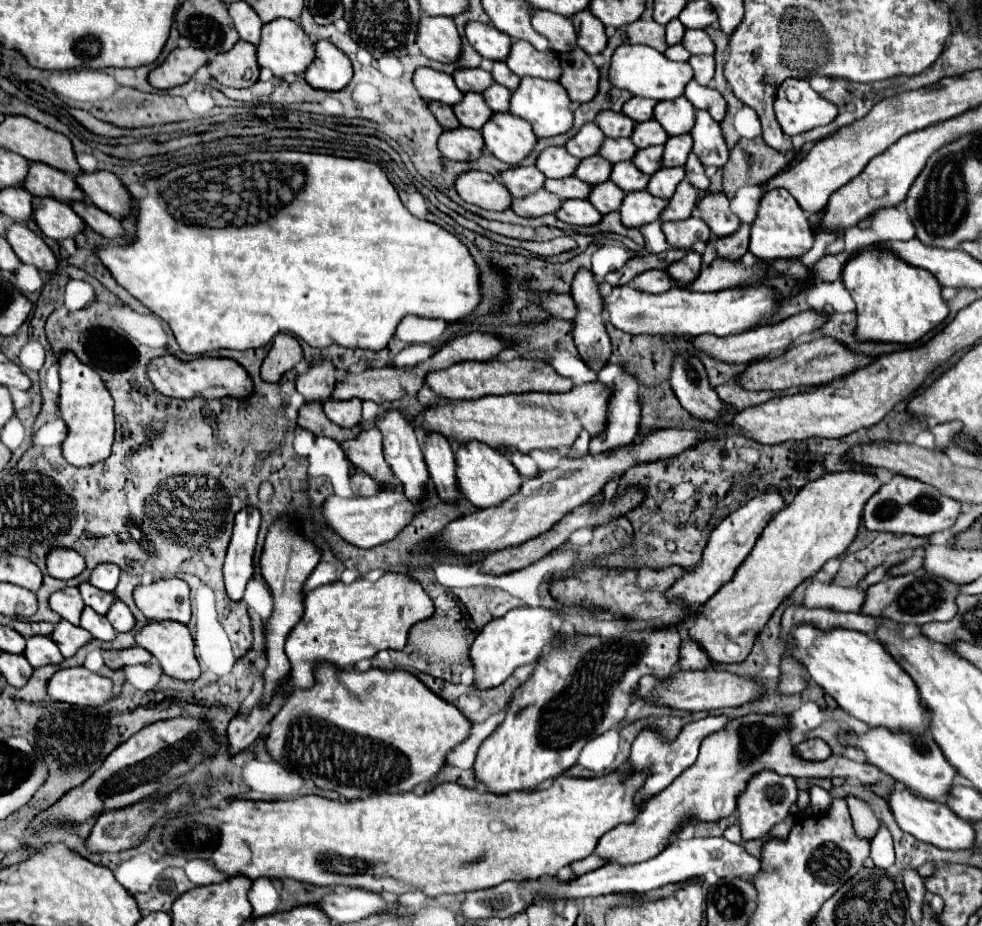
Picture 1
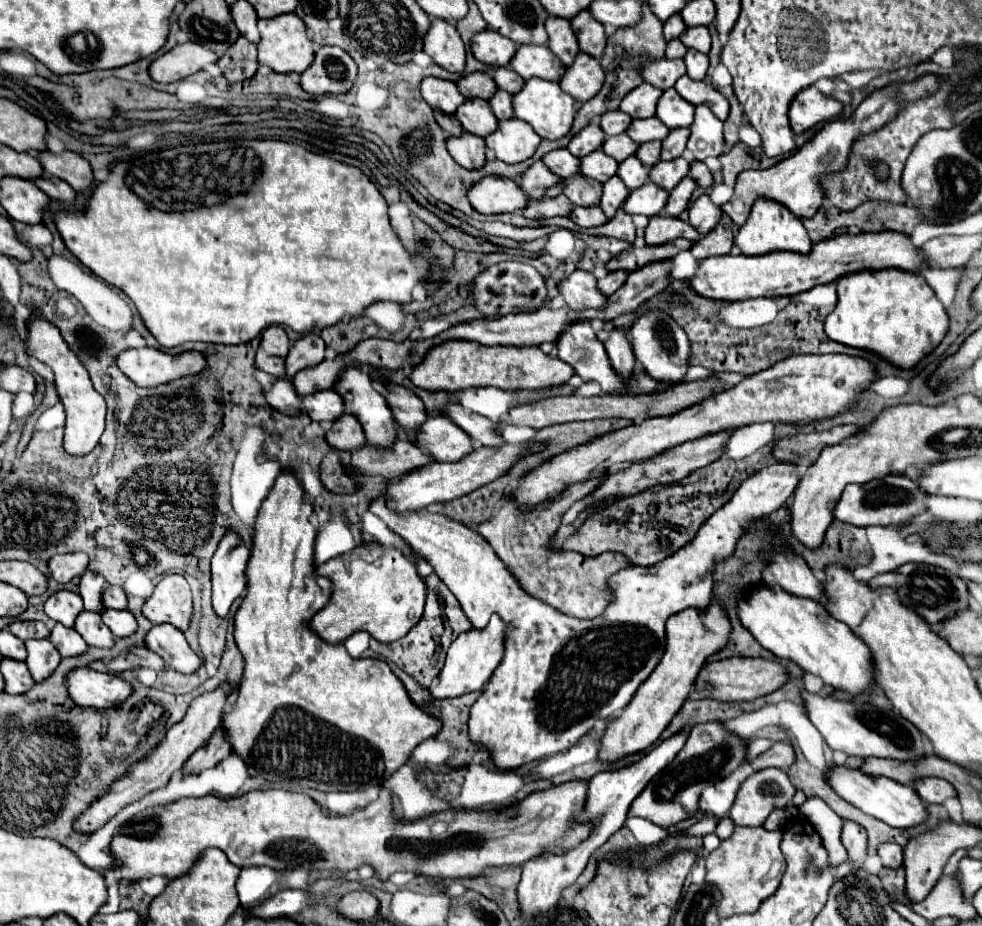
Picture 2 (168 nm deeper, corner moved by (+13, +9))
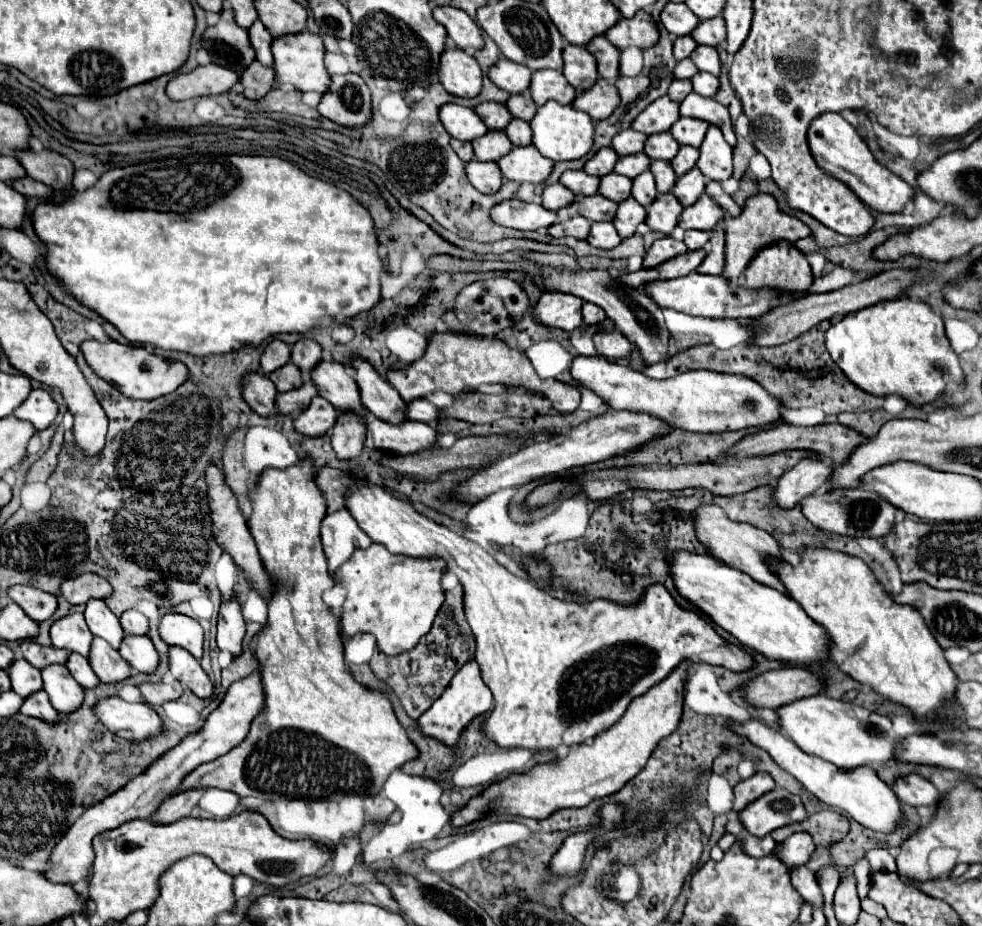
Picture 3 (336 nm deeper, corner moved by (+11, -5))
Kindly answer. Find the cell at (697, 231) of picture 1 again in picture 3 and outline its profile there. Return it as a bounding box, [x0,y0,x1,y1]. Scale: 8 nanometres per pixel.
[643,236,687,268]

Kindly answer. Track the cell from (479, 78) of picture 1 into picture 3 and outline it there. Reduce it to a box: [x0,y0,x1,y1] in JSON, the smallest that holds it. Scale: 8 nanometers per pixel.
[475,102,513,130]

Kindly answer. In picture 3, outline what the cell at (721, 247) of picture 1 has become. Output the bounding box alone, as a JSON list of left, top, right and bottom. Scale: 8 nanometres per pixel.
[697,234,725,276]

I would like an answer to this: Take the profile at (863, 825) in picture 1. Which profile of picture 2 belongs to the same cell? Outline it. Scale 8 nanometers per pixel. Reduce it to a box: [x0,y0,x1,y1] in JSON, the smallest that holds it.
[841,820,867,868]

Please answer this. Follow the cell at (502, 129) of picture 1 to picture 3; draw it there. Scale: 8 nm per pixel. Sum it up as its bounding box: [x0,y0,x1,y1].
[497,146,555,184]

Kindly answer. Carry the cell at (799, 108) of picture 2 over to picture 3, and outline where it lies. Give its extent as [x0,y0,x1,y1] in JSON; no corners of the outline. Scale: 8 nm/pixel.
[809,112,915,214]

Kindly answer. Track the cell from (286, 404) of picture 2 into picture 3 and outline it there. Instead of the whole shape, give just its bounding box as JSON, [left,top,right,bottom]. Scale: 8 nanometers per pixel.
[243,372,277,416]

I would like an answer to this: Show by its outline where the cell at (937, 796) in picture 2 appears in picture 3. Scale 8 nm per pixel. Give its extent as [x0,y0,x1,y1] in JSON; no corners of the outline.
[893,772,939,806]

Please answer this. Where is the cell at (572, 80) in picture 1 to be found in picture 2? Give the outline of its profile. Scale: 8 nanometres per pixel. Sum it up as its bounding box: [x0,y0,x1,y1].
[559,52,603,102]

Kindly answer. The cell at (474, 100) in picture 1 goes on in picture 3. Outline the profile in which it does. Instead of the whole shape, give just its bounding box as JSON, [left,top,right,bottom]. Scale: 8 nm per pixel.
[473,130,513,162]

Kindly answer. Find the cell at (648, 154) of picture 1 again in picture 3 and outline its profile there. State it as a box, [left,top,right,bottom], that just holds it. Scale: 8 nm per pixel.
[651,160,677,192]

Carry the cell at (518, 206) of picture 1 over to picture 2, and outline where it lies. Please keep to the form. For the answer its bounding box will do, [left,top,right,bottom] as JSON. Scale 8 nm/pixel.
[521,196,571,218]

